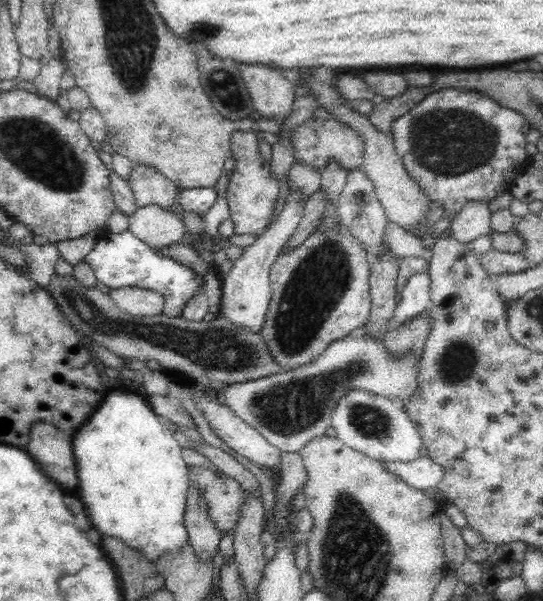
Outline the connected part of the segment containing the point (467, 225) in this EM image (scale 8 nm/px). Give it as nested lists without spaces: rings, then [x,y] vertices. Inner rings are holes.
[[[479,201],[467,203],[451,223],[452,238],[462,244],[470,244],[473,240],[492,232],[492,213],[488,204]]]

